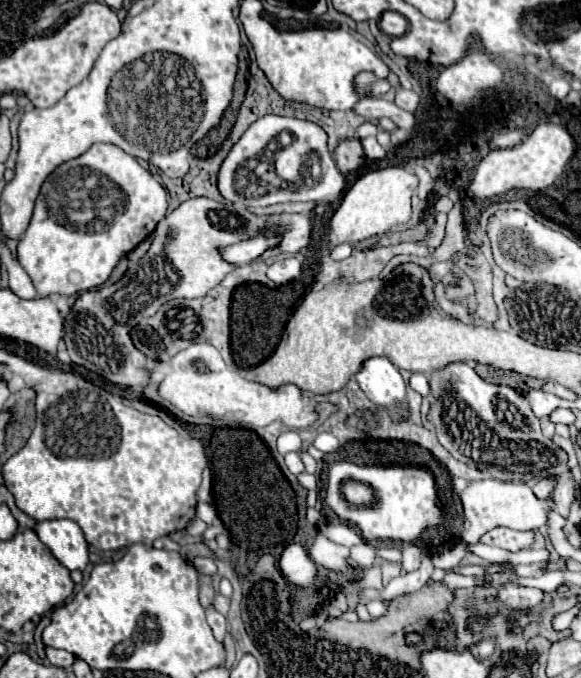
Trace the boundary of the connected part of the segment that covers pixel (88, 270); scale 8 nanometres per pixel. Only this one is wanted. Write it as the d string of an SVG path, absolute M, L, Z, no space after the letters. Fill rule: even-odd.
M93 144L83 156L75 158L75 160L69 160L67 164L61 164L55 172L51 172L49 180L45 180L41 192L39 192L39 198L37 198L37 204L35 204L35 212L33 212L33 218L31 218L31 224L29 228L25 230L23 238L19 240L19 246L17 246L17 260L19 264L25 268L25 272L31 276L39 296L49 296L49 294L63 294L63 296L73 296L77 292L85 292L89 288L97 288L101 284L105 284L113 272L113 268L117 266L117 262L129 254L139 242L143 242L153 230L155 226L165 218L165 212L167 212L167 190L141 166L137 158L129 156L127 152L123 152L121 148L113 146L113 144Z

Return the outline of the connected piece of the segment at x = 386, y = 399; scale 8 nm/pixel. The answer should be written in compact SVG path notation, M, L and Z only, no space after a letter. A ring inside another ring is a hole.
M371 356L361 364L361 370L355 374L361 390L375 404L385 406L395 420L409 416L407 402L397 402L407 398L407 386L399 368L387 356Z

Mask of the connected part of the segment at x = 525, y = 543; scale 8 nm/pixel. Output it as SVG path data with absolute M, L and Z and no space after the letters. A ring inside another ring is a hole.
M493 528L481 536L481 542L489 546L505 548L509 552L519 552L523 548L529 548L535 542L535 532L533 530L521 532L521 530L509 530L509 528Z

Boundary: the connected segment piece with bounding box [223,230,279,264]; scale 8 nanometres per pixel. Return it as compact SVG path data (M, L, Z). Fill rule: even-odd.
M271 230L267 234L259 234L247 242L239 242L239 244L233 244L229 248L223 250L223 258L229 260L229 262L235 262L235 264L247 264L249 260L257 258L259 254L263 254L263 250L267 246L275 246L279 242L277 234L273 234Z

